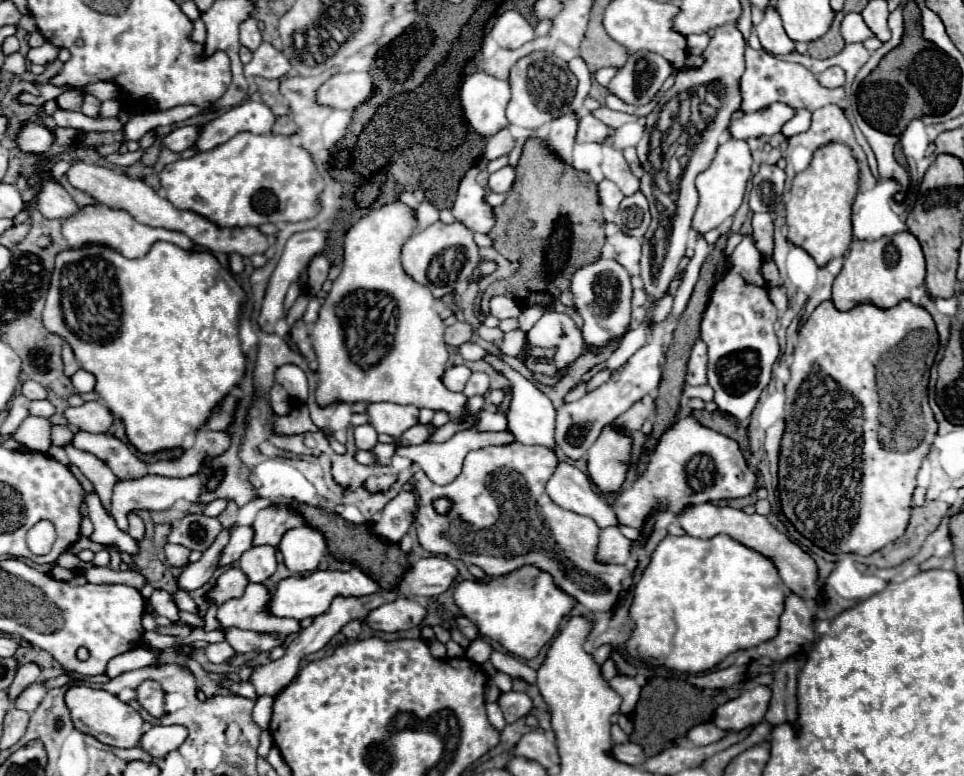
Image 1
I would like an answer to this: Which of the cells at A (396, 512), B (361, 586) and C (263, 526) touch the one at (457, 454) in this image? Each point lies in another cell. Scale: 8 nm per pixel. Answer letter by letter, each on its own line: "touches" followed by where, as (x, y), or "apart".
A: apart
B: apart
C: apart

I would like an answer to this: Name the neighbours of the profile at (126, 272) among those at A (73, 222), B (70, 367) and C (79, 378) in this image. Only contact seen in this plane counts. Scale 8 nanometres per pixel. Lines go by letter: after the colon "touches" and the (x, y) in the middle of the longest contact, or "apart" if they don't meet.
A: touches (132, 258)
B: touches (73, 353)
C: touches (94, 375)

